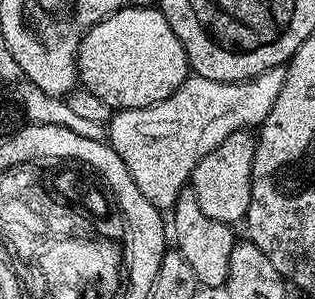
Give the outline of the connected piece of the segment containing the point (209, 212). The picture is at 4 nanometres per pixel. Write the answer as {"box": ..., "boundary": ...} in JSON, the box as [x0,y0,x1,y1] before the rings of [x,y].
{"box":[188,130,256,224],"boundary":[[[250,130],[232,132],[224,144],[212,148],[200,164],[192,172],[188,183],[189,189],[196,192],[196,200],[200,204],[204,216],[212,220],[220,220],[227,224],[241,223],[249,210],[252,200],[253,154],[256,138]]]}

